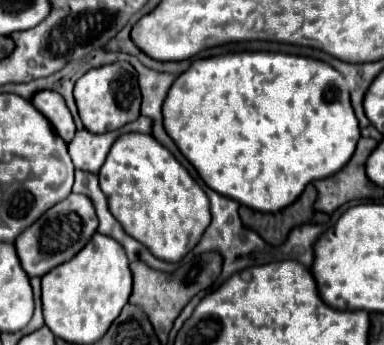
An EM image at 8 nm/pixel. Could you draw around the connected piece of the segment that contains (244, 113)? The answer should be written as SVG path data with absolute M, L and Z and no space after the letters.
M239 52L195 60L187 72L177 76L165 98L163 126L211 190L259 212L287 208L309 182L341 170L361 138L349 102L349 86L337 70L313 58L275 52Z

